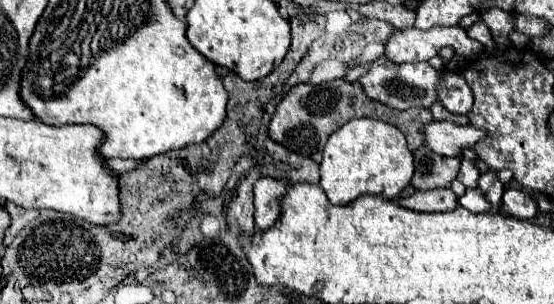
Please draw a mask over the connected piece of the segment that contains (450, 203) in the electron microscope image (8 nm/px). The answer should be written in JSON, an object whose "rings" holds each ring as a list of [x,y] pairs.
{"rings":[[[450,188],[414,192],[408,198],[398,198],[398,204],[416,212],[452,212],[458,206],[458,198]]]}

